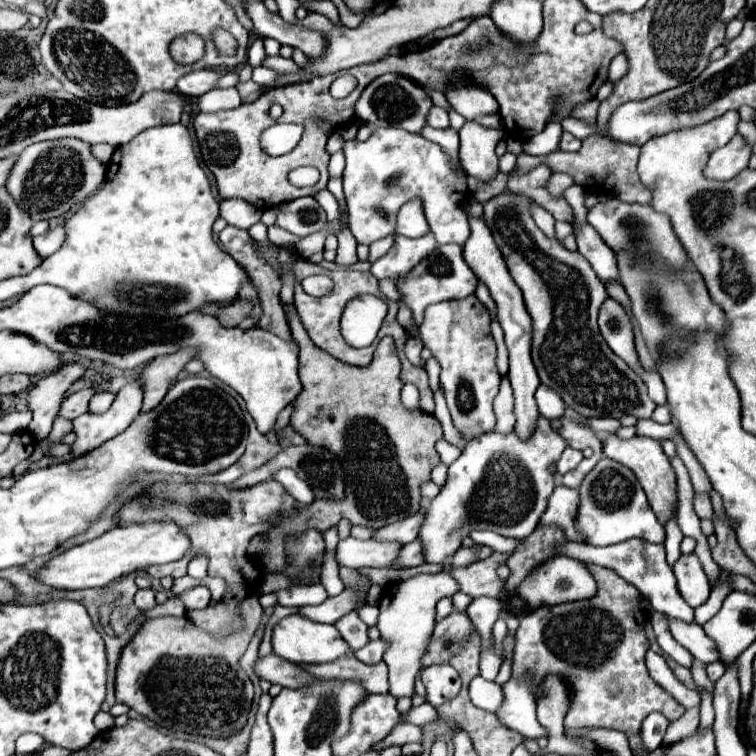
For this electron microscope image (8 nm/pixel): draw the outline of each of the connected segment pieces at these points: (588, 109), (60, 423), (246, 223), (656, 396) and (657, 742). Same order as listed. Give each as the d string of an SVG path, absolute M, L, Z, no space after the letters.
M588 100L584 104L578 104L570 116L578 118L578 120L588 120L588 122L594 122L596 120L596 112L598 112L598 100Z
M56 418L56 420L54 420L54 428L52 428L52 432L50 432L50 444L60 444L62 438L64 438L68 432L72 432L70 420Z
M230 198L220 202L220 216L236 228L248 230L252 224L256 224L262 216L260 208L254 208L254 204L246 204L246 200Z
M640 368L640 374L642 374L642 380L644 380L646 386L648 386L650 398L652 398L656 404L666 404L666 390L664 390L664 384L662 384L662 378L658 376L658 372L656 372L656 370L644 372L644 370Z
M650 714L644 724L642 724L642 740L644 740L644 746L648 750L656 750L658 746L662 746L662 738L664 738L664 732L668 728L668 718L662 716L662 714Z

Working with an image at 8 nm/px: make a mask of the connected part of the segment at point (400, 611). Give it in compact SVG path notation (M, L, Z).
M438 572L438 574L416 574L408 580L390 584L382 600L378 604L380 618L378 618L378 630L384 642L388 642L388 650L384 652L384 662L390 670L390 694L400 696L412 696L414 694L414 678L420 670L420 660L426 654L426 646L432 638L432 630L436 624L436 604L444 596L452 596L458 592L458 582L450 572Z

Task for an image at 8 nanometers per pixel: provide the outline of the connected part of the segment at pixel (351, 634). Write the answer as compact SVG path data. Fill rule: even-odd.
M354 610L348 612L346 616L342 616L334 626L338 628L342 638L348 642L348 646L354 652L366 646L366 642L368 642L368 626L358 618L358 614Z

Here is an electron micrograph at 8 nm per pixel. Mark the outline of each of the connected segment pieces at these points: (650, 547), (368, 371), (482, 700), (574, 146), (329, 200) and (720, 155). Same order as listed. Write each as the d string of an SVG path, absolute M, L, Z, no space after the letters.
M628 540L628 542L622 542L622 544L600 547L568 541L566 544L560 545L558 551L560 554L578 559L584 563L594 563L598 566L604 566L604 568L612 568L626 582L636 586L640 590L640 594L650 602L650 606L656 612L662 612L664 616L670 616L670 618L676 618L676 620L688 622L688 624L694 622L694 610L682 600L682 596L678 596L674 572L666 564L662 544L650 544L650 542L644 542L644 540Z
M294 306L288 308L286 316L292 338L300 346L298 362L300 382L304 386L302 394L294 400L296 408L290 426L304 436L308 444L324 446L342 458L346 466L346 500L342 500L342 504L314 500L314 504L302 506L294 516L282 516L274 528L264 532L266 552L260 562L268 572L278 572L286 566L284 538L288 534L298 534L306 528L326 532L330 526L336 526L340 518L348 518L350 524L382 528L414 514L420 508L420 484L430 478L430 470L440 462L434 444L442 438L436 416L408 410L400 402L402 364L390 336L380 340L374 362L358 368L342 364L316 348L302 328Z
M477 676L470 682L469 695L474 705L488 712L496 712L504 702L502 686L496 682L488 682L482 676Z
M564 132L562 142L560 142L560 150L566 152L575 152L581 148L581 145L581 140L577 139L572 134L568 134L568 132Z
M324 188L324 190L320 190L320 192L312 194L312 196L314 196L314 198L316 198L316 202L326 210L327 222L334 222L334 220L338 218L339 204L332 192L328 192L328 190Z
M736 134L726 146L710 154L704 174L706 178L712 180L730 180L748 166L750 156L752 156L752 146L740 134Z

